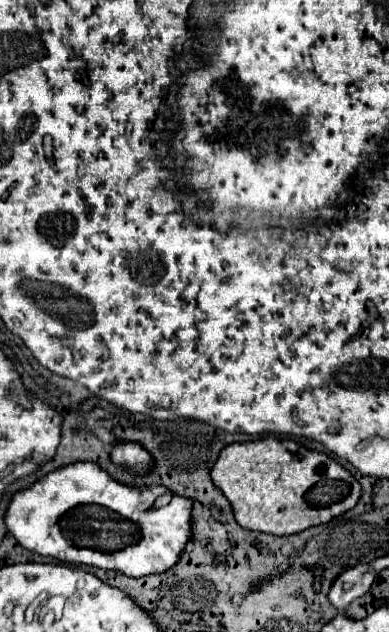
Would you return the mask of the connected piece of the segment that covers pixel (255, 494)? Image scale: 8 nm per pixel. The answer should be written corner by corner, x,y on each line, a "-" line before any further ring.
277,438
225,446
211,468
211,480
229,500
241,528
273,536
325,524
353,508
361,496
359,482
335,460
303,446
297,452
289,440

